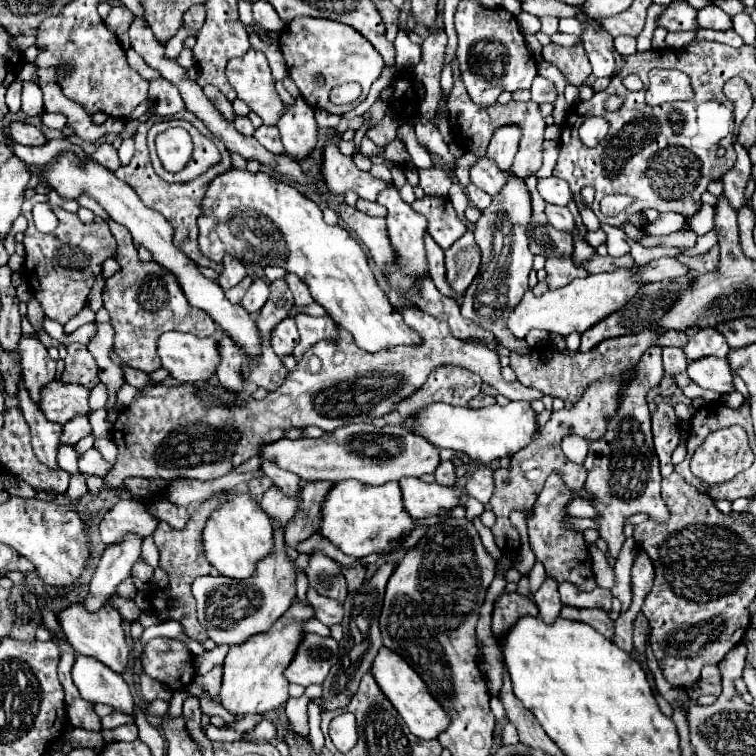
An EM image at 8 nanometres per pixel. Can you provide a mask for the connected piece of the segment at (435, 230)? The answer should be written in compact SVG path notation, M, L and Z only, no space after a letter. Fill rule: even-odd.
M424 195L412 203L412 209L428 219L428 233L442 249L448 249L466 233L466 225L458 219L448 197Z

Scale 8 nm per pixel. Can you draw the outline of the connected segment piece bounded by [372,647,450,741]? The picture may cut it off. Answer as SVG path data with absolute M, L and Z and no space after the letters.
M382 647L376 655L372 675L376 677L380 689L390 699L390 703L396 707L396 711L402 715L402 719L408 723L408 729L416 737L428 741L428 739L436 739L438 733L446 731L446 725L450 725L448 713L442 709L442 705L438 705L432 693L428 693L428 687L422 681L422 677L418 677L418 673L398 653L390 651L388 647Z

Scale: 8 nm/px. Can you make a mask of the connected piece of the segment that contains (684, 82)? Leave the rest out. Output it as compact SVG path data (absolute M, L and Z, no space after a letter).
M668 69L650 71L650 87L646 91L646 101L650 105L662 105L668 101L680 101L688 97L692 97L692 87L686 75Z

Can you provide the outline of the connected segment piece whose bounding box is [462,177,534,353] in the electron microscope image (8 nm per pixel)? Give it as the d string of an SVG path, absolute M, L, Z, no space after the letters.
M510 179L500 195L492 197L490 207L482 211L482 217L476 223L474 235L476 245L482 253L482 263L478 269L478 277L474 277L470 289L466 289L462 299L462 315L472 321L482 321L484 329L492 331L500 345L508 345L510 351L516 353L528 353L528 345L520 339L514 339L506 331L506 317L510 315L512 307L518 305L524 291L528 289L528 275L532 271L532 253L528 249L528 237L526 237L526 225L532 217L532 205L530 205L530 193L522 179Z

